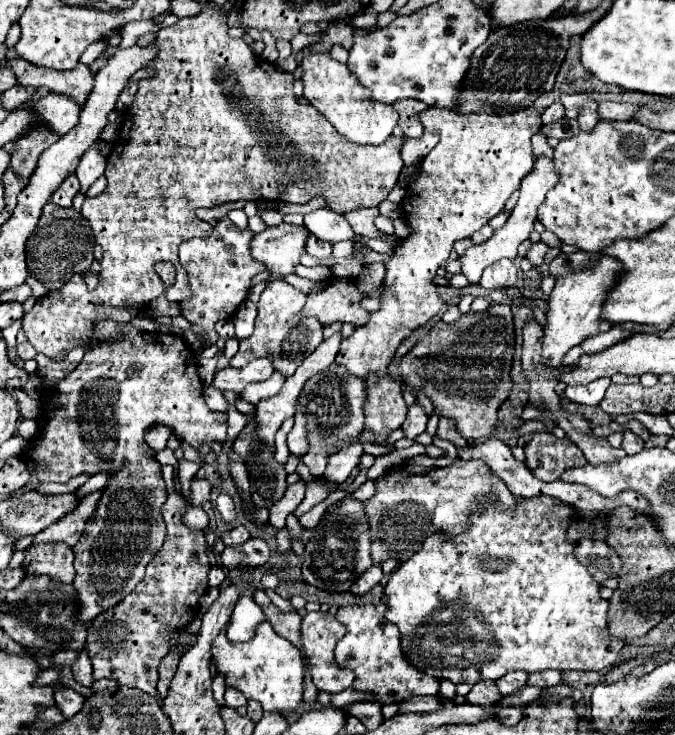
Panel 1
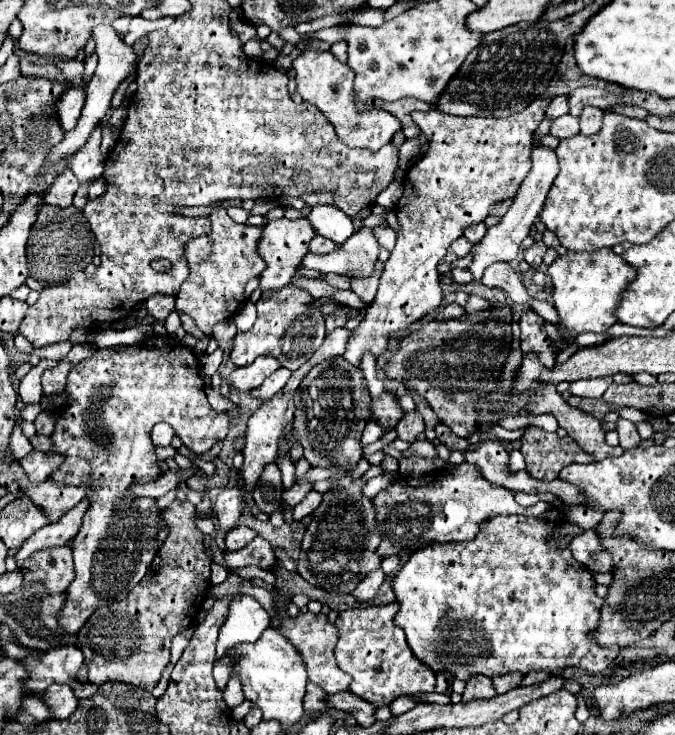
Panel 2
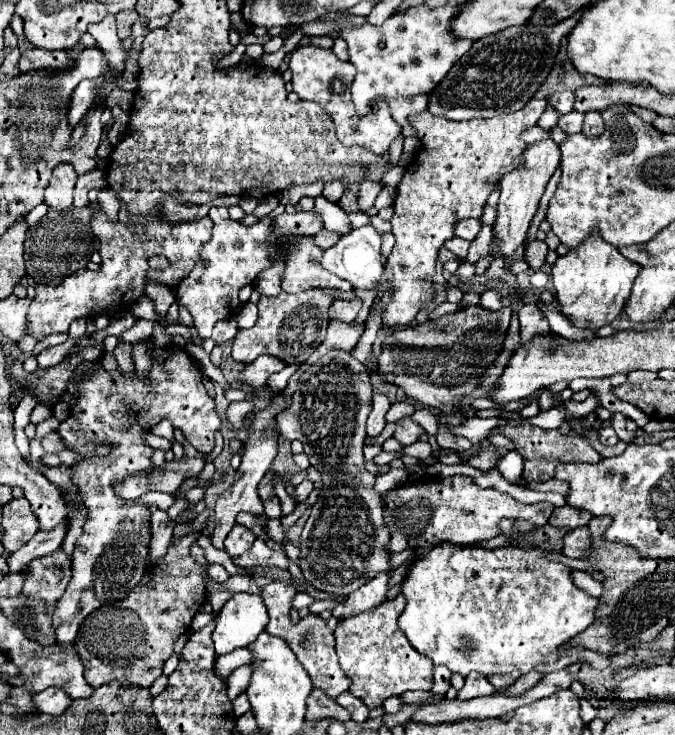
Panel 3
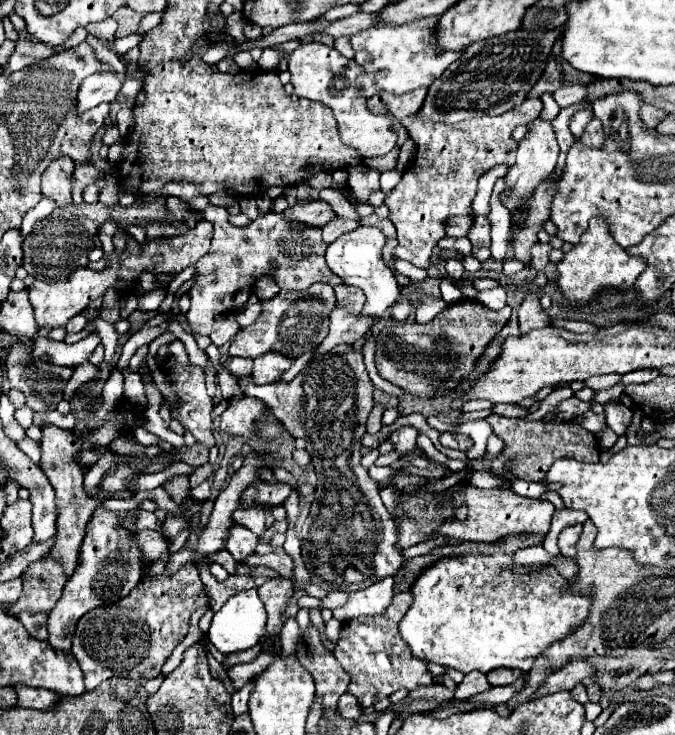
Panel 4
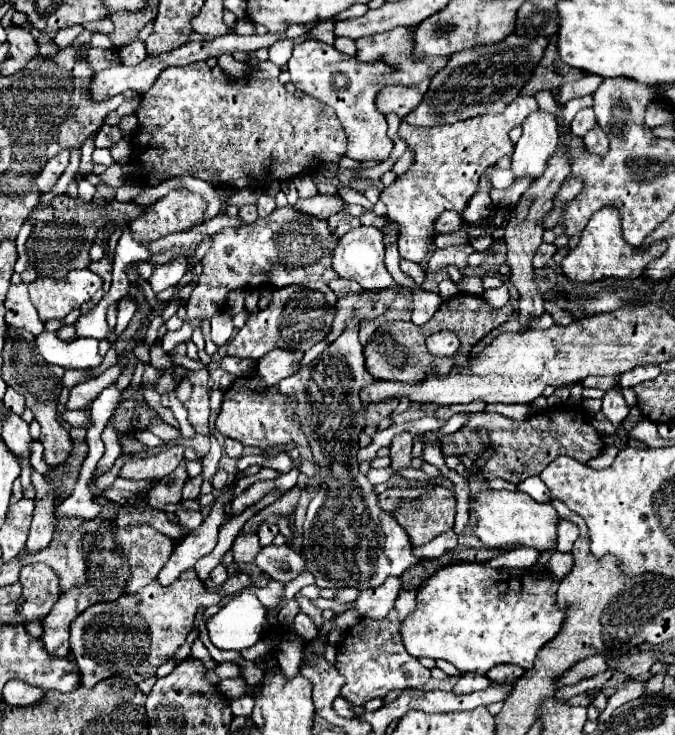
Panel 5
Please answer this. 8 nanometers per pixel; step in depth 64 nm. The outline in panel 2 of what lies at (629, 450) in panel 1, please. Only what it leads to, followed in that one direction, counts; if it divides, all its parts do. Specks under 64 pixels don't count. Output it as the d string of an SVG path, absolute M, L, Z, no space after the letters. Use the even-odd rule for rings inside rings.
M620 418L616 422L616 432L620 436L620 446L624 450L630 450L630 448L636 448L640 444L640 436L638 436L638 430L636 430L636 424Z

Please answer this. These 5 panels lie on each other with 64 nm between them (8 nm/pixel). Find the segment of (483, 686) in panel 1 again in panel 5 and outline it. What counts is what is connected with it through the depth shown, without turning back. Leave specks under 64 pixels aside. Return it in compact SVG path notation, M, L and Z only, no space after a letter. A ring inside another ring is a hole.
M462 674L454 686L454 692L456 694L470 694L470 692L476 692L476 690L484 690L488 688L488 678L482 676L482 674Z

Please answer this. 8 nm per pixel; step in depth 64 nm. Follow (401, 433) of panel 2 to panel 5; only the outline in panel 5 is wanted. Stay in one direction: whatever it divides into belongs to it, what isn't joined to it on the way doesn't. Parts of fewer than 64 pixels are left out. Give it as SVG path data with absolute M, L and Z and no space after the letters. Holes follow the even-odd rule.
M404 432L404 434L394 436L392 446L390 446L390 458L392 458L390 468L392 470L398 472L398 470L412 466L412 442L414 442L412 434Z

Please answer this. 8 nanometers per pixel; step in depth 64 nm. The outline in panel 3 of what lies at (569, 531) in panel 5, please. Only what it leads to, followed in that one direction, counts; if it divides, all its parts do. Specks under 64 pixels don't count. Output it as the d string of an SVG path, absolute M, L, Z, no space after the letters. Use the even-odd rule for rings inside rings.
M582 526L582 528L574 528L570 530L564 538L562 538L564 546L562 546L562 554L564 556L570 556L570 558L584 558L590 550L590 534L588 534L588 528Z

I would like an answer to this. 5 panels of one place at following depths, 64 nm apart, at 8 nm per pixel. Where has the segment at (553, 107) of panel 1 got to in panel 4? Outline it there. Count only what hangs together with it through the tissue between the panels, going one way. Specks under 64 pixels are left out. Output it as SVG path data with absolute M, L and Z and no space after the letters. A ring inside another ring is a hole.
M568 84L560 90L556 90L552 96L554 96L554 100L558 102L560 108L566 108L570 104L580 102L588 94L588 88L590 88L590 84Z

